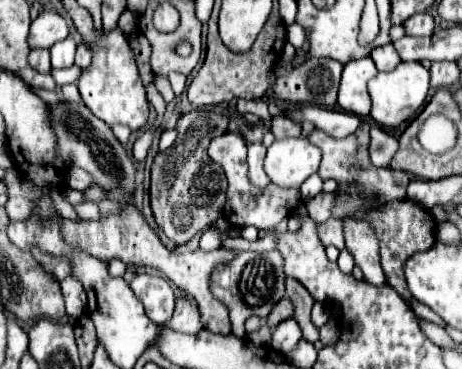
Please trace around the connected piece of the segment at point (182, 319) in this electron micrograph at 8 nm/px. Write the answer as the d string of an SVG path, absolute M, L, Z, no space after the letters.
M177 298L173 316L163 326L169 329L177 329L179 332L195 332L197 334L199 330L203 330L203 324L199 318L201 316L199 316L199 308L197 308L195 300Z

